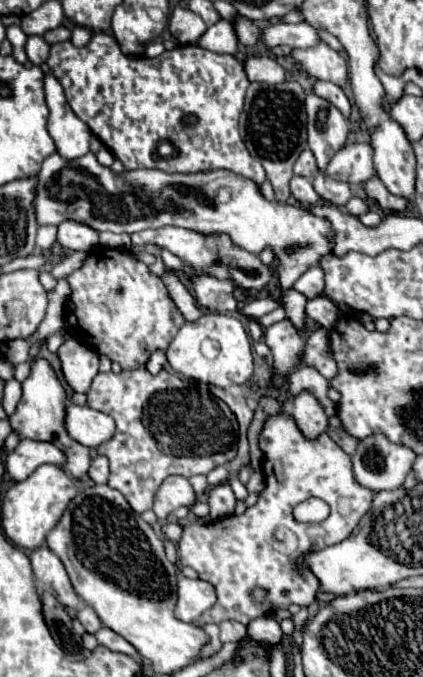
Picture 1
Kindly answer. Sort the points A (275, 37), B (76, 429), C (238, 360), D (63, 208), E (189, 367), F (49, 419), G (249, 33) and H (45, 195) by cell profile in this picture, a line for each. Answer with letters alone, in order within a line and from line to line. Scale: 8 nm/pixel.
A
B
C E
D H
F
G

